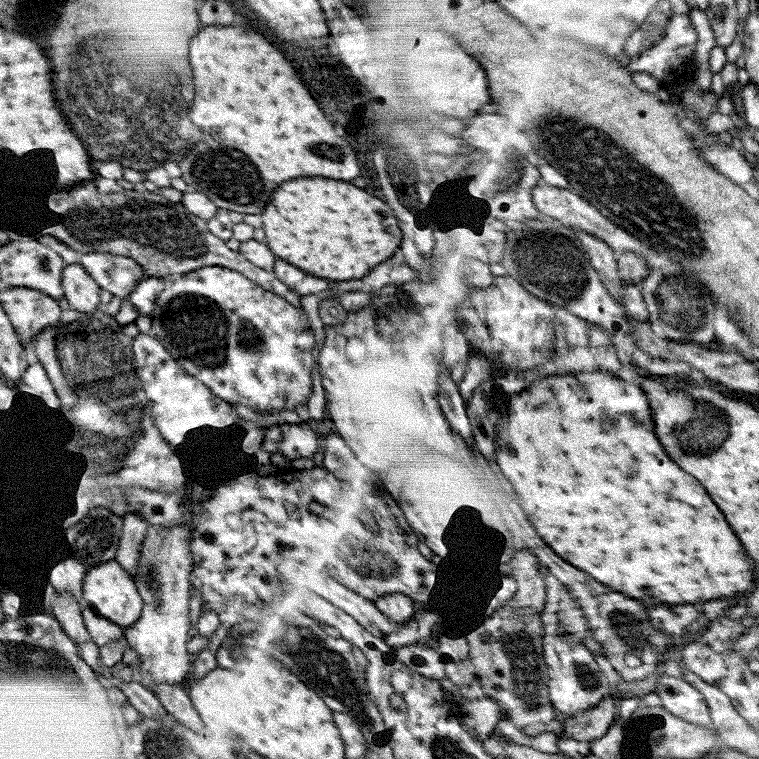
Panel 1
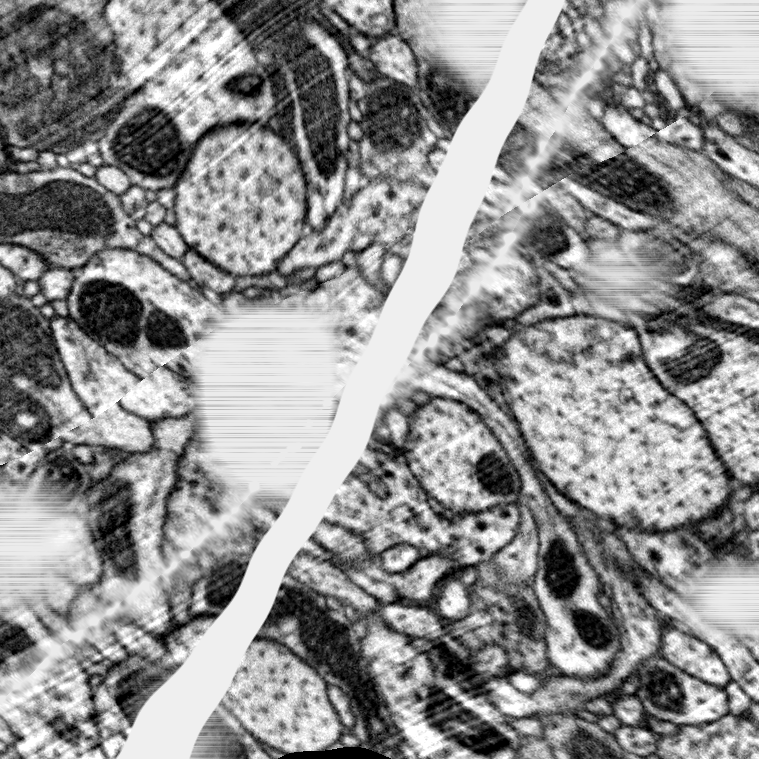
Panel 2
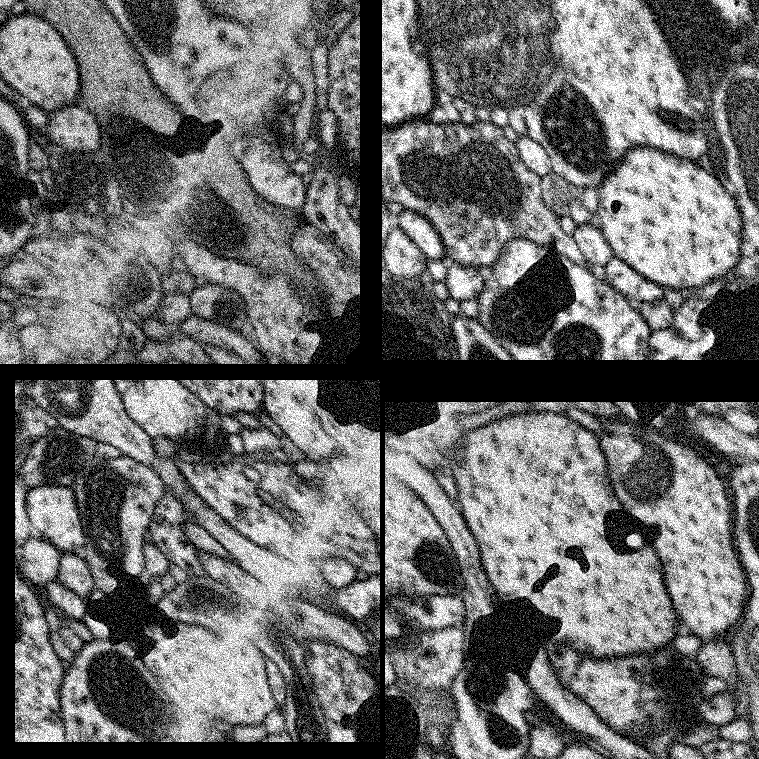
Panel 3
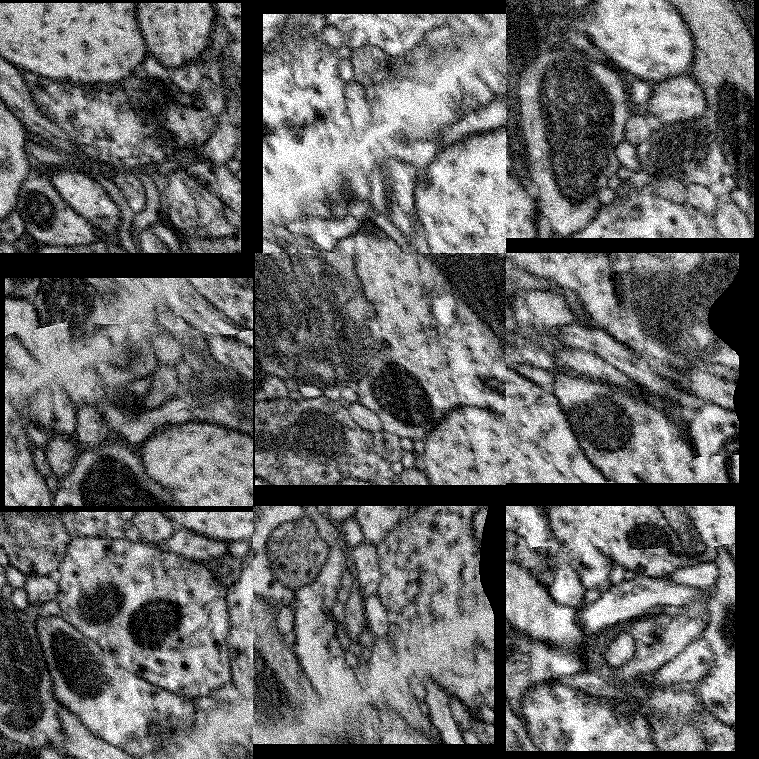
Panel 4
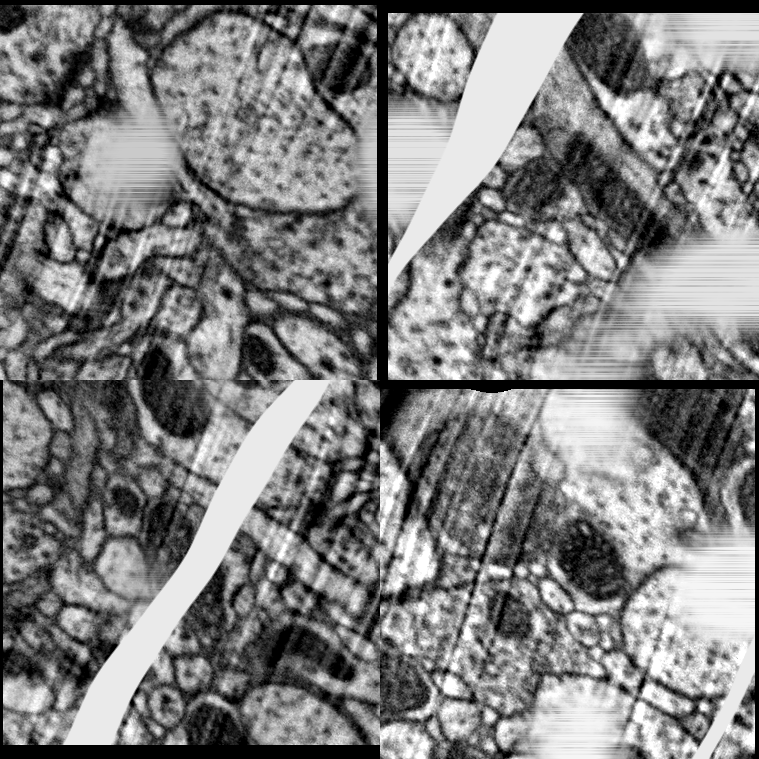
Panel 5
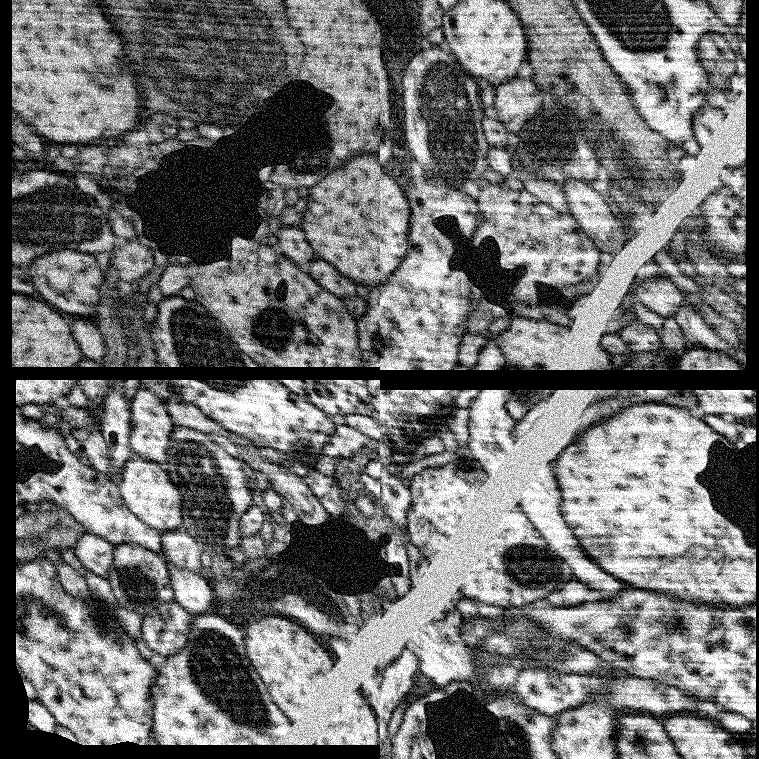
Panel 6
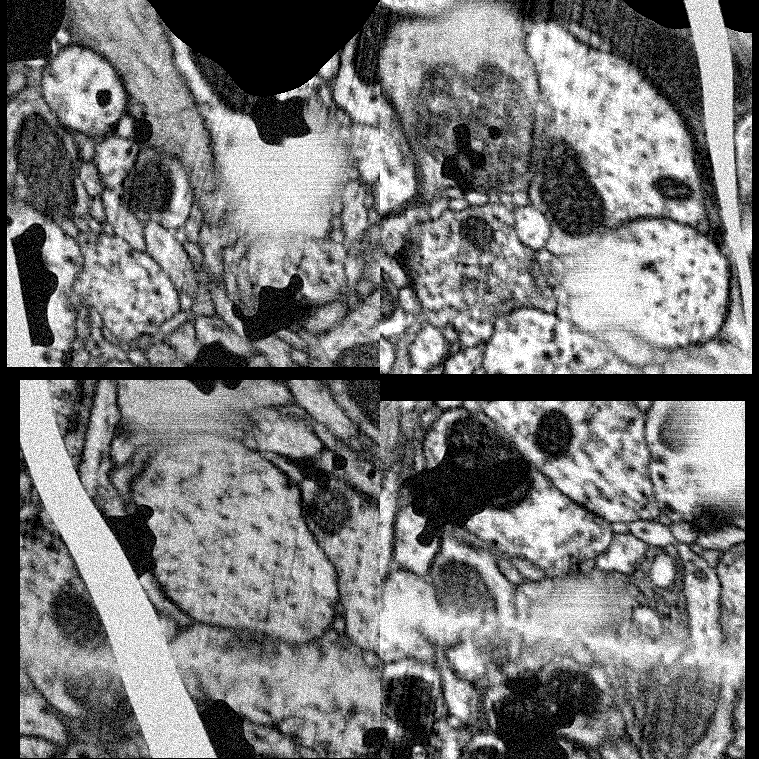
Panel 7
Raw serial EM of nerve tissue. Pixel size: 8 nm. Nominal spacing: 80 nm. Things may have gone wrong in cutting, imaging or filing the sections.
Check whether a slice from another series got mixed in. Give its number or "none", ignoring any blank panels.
none

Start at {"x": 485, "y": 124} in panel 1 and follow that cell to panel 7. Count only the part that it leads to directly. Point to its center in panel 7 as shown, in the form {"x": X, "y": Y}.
{"x": 115, "y": 158}

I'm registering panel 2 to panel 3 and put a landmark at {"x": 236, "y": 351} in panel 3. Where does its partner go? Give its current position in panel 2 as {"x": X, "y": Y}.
{"x": 682, "y": 298}

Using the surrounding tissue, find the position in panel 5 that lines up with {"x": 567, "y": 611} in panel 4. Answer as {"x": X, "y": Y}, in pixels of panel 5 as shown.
{"x": 67, "y": 273}

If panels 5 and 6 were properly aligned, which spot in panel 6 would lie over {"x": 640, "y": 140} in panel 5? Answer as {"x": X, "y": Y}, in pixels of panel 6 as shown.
{"x": 658, "y": 101}

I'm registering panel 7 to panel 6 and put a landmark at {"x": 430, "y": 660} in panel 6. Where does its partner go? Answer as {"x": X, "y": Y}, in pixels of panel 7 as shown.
{"x": 738, "y": 732}

